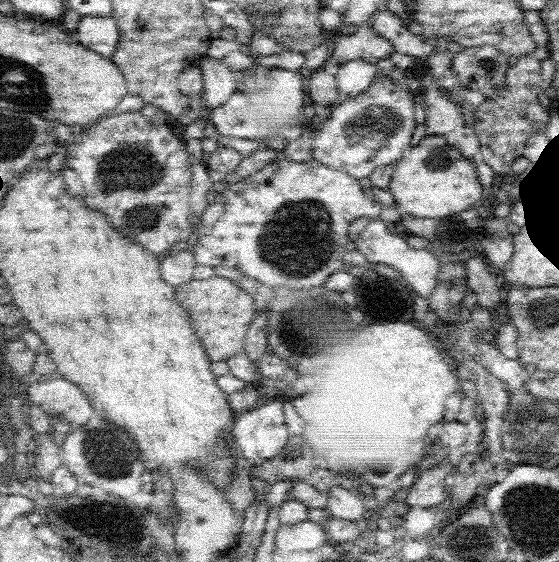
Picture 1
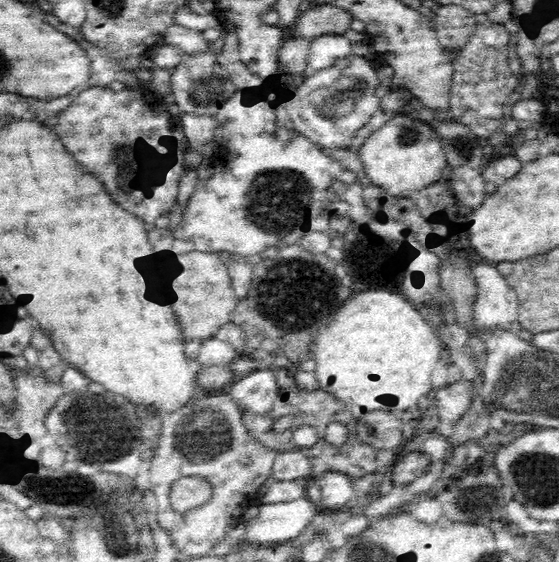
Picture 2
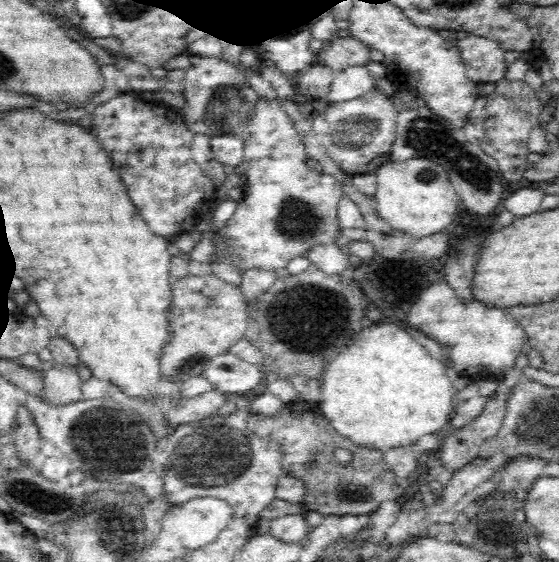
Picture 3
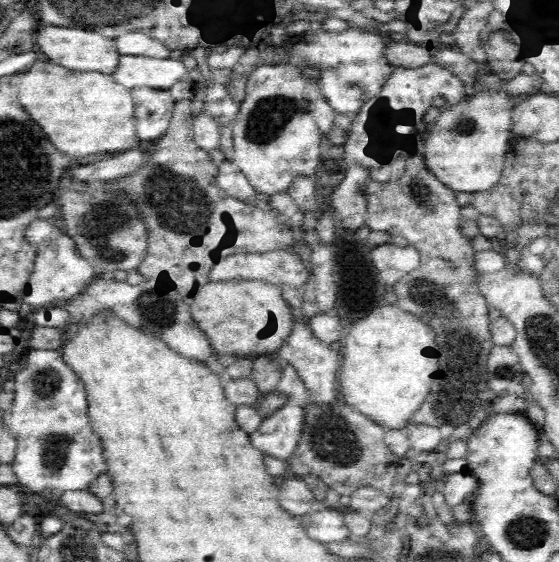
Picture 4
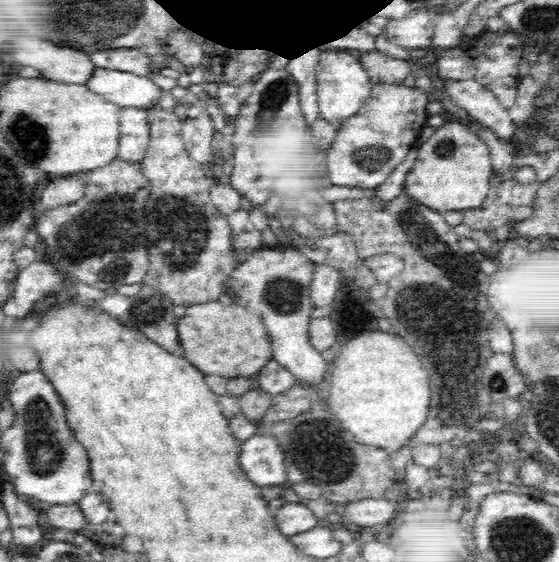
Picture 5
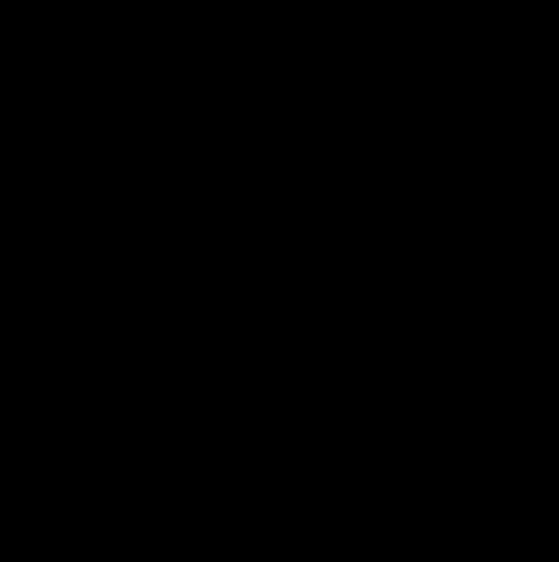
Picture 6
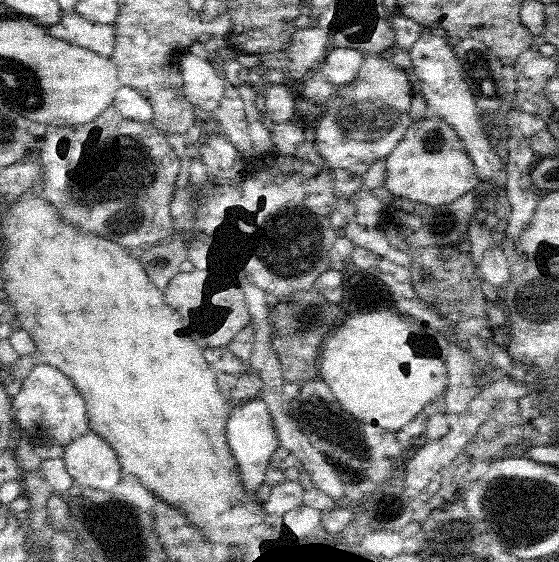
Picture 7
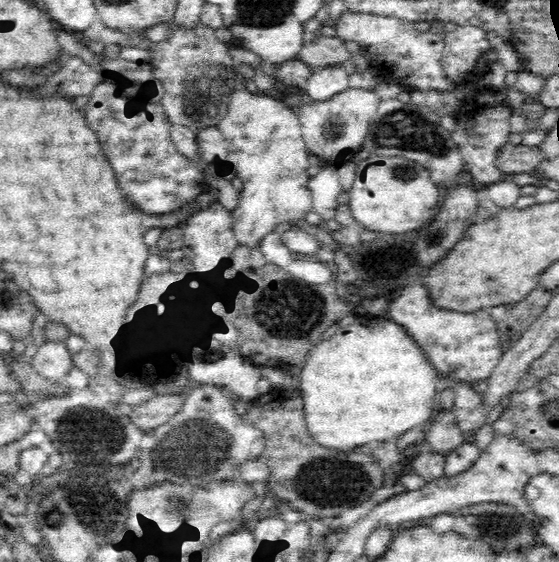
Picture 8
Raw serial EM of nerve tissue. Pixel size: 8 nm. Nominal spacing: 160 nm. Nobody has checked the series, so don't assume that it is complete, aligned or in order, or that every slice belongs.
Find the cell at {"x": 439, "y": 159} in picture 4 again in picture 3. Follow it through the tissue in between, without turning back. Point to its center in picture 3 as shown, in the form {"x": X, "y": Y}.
{"x": 415, "y": 197}

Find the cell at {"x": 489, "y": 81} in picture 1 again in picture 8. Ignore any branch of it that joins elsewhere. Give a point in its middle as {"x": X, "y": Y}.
{"x": 462, "y": 49}

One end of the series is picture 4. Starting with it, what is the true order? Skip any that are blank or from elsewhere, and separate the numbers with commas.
4, 5, 7, 1, 2, 3, 8

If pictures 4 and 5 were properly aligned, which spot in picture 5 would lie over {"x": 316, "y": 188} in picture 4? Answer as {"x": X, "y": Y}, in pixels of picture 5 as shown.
{"x": 306, "y": 207}

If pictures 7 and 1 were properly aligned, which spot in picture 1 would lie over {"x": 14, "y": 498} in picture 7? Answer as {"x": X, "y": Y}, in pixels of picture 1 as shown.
{"x": 24, "y": 507}

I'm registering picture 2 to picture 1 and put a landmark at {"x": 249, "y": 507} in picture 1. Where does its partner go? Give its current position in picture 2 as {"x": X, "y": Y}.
{"x": 243, "y": 481}

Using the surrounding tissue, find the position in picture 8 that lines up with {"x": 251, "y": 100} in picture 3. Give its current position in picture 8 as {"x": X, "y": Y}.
{"x": 232, "y": 95}

